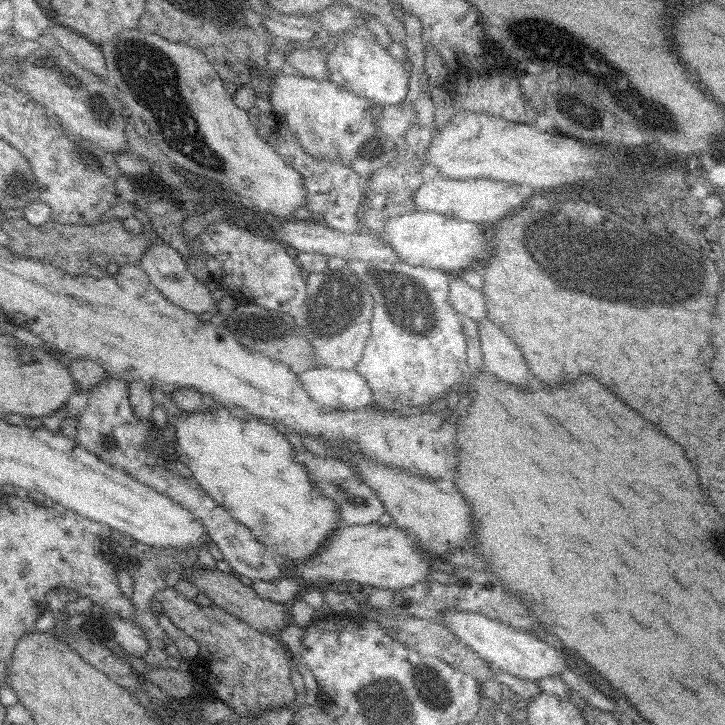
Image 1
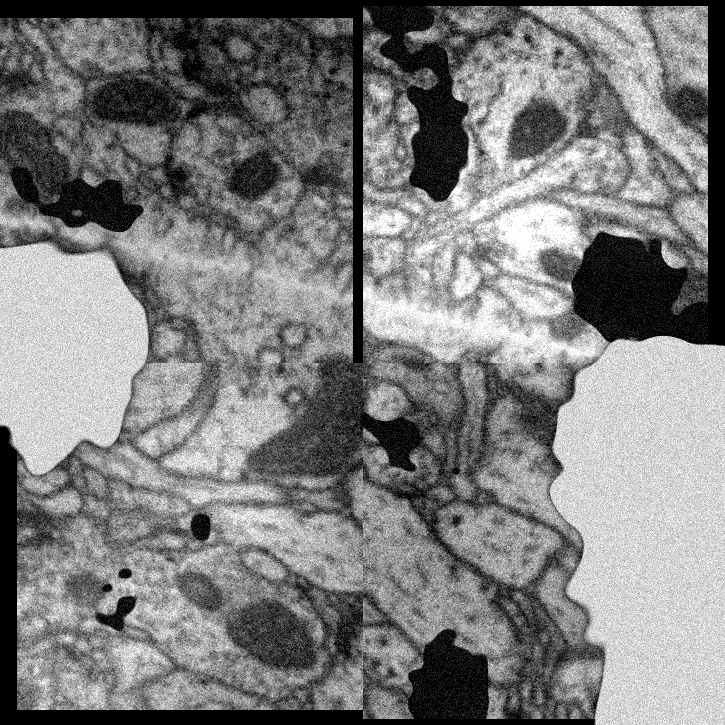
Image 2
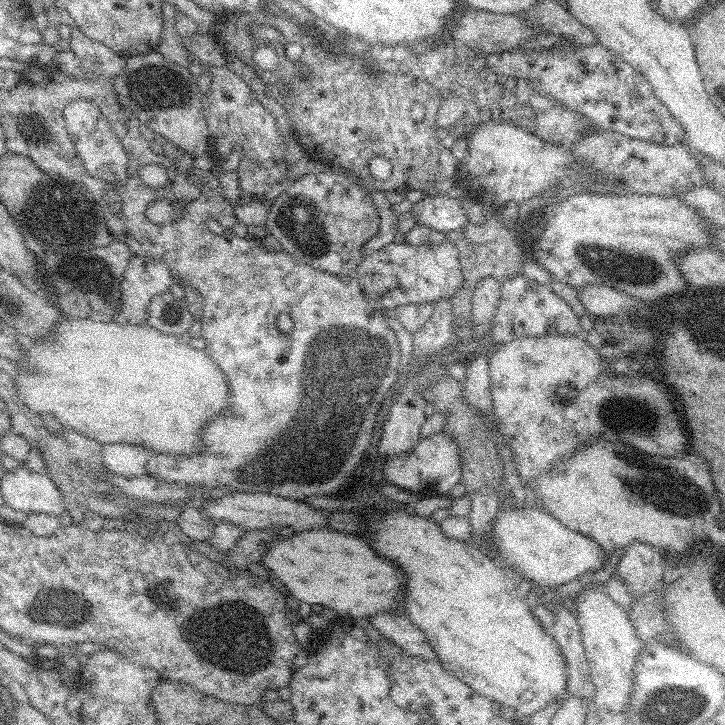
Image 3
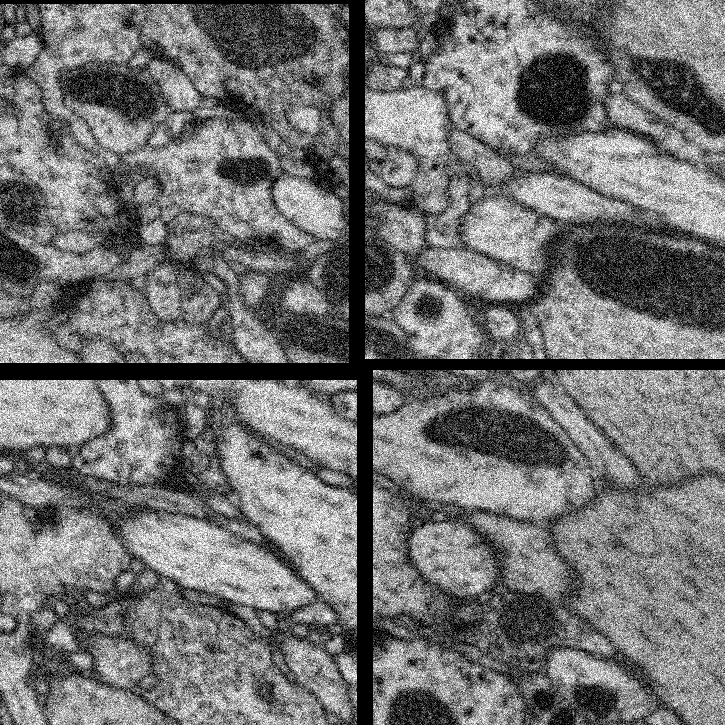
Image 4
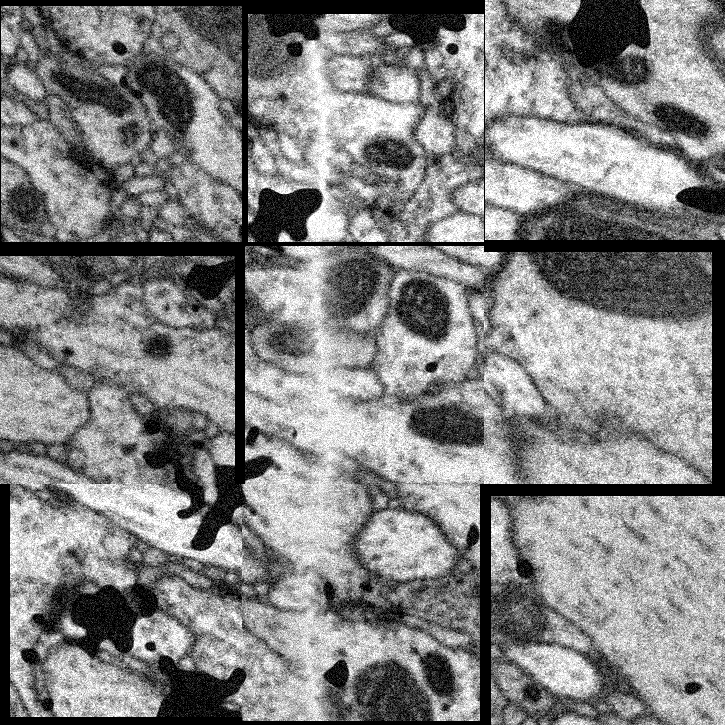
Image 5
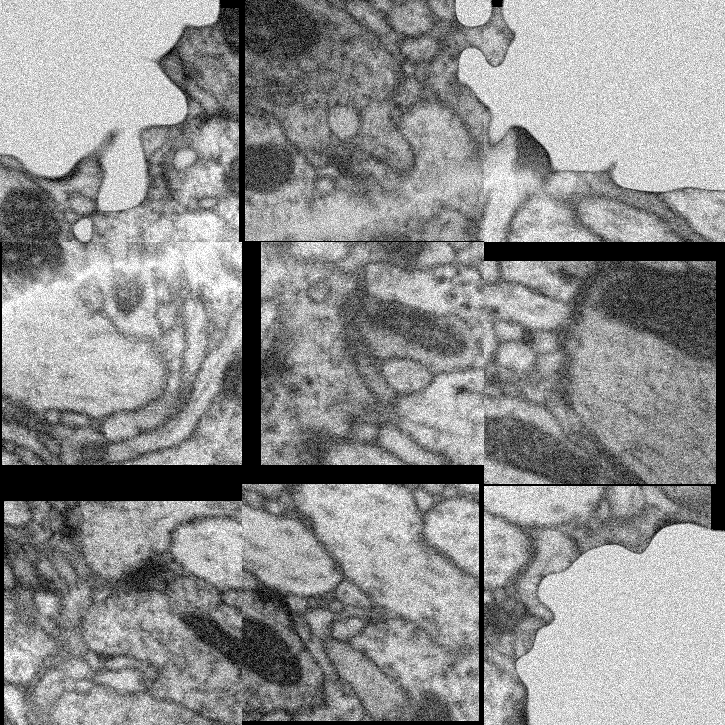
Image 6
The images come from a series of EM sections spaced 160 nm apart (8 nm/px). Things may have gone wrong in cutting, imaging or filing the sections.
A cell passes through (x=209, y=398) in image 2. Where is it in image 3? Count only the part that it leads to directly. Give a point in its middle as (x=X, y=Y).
(x=128, y=460)

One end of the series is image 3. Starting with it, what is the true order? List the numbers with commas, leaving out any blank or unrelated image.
3, 2, 6, 4, 5, 1

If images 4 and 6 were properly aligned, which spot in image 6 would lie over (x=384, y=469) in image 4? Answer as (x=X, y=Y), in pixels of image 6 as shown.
(x=402, y=441)

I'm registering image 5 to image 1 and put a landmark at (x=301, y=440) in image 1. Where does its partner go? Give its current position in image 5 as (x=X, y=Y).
(x=307, y=452)

